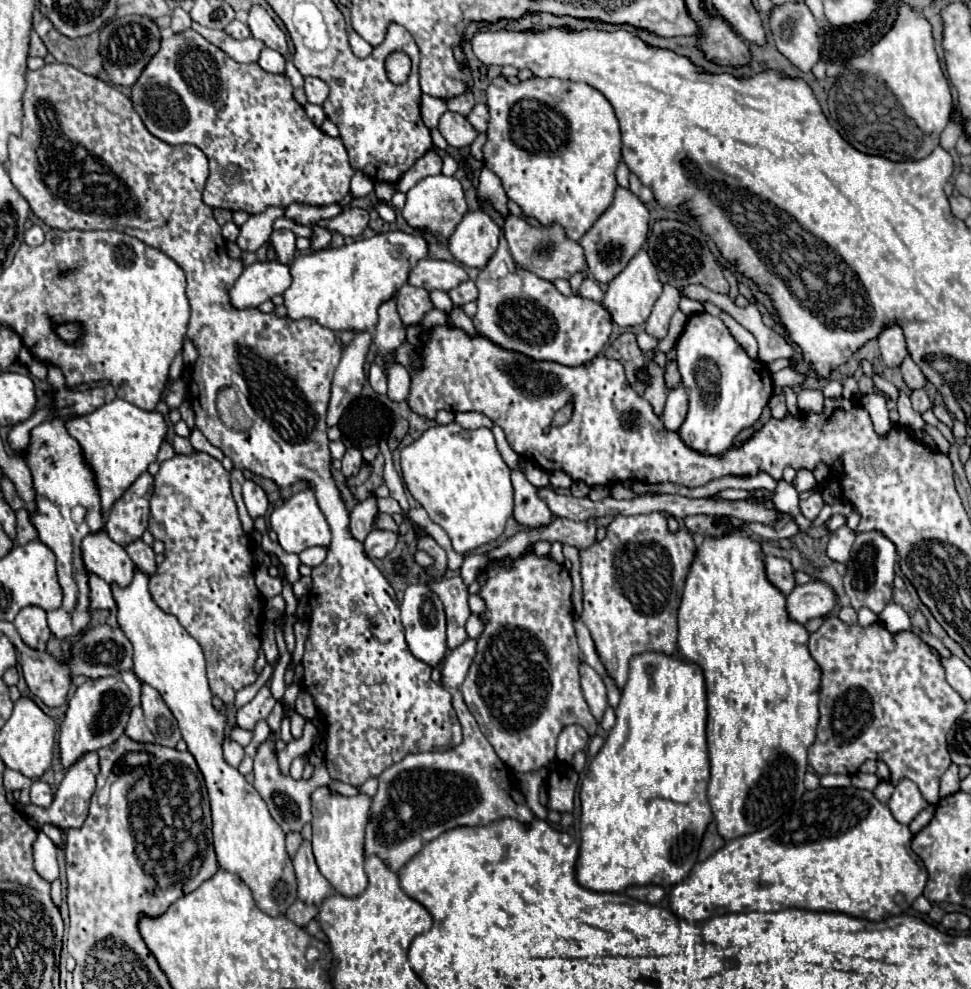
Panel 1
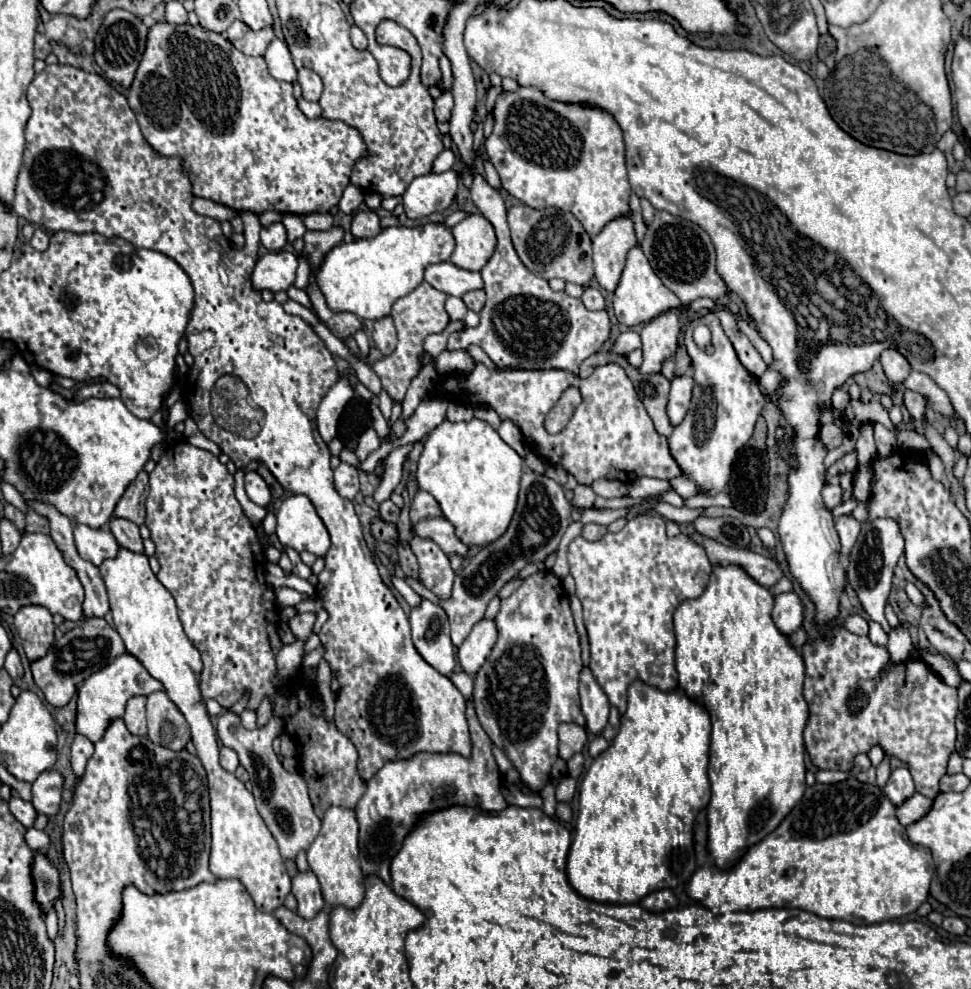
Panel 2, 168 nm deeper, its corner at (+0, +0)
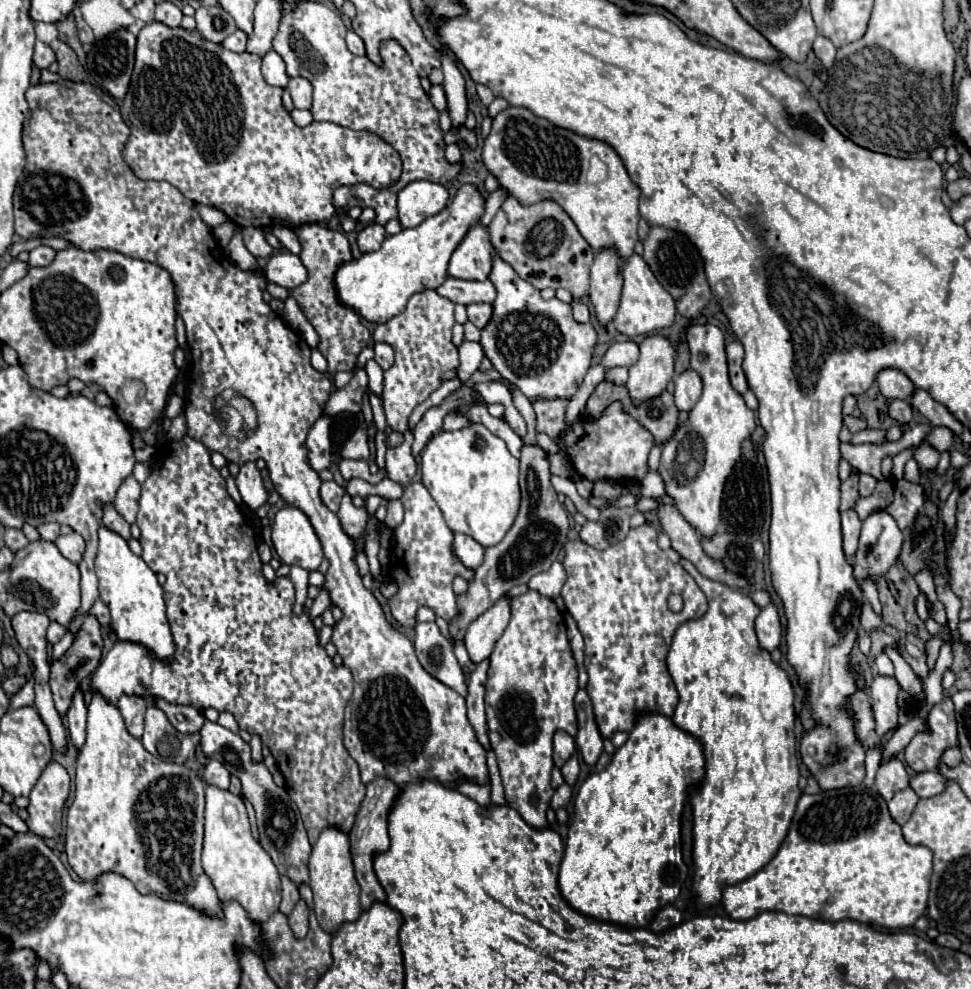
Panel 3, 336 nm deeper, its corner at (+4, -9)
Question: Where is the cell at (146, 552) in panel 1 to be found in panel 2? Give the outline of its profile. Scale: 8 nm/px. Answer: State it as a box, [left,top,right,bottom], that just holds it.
[109,516,143,552]

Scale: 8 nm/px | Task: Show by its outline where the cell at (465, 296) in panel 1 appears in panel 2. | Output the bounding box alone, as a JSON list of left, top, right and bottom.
[463,290,485,312]

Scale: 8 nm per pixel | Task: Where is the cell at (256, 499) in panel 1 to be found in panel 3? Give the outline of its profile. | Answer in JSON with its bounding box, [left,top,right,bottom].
[237,463,267,511]

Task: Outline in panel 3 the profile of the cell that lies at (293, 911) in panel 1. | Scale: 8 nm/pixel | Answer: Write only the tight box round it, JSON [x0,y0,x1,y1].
[279,877,299,915]

